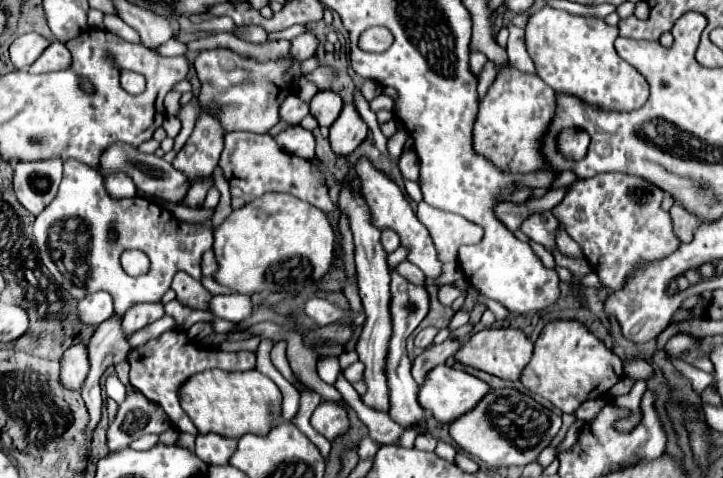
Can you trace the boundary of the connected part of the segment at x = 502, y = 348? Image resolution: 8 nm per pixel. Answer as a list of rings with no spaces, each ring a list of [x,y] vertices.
[[[485,328],[481,332],[473,334],[471,340],[455,354],[457,362],[485,370],[503,380],[519,380],[519,376],[521,376],[523,368],[529,364],[531,356],[533,356],[533,342],[521,330],[511,330],[511,328]]]

